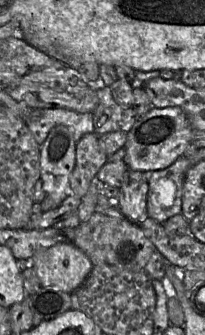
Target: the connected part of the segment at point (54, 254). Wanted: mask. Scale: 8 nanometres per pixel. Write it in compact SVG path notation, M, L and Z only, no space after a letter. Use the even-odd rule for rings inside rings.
M71 242L58 243L33 256L42 287L52 287L72 294L93 269L89 257Z

